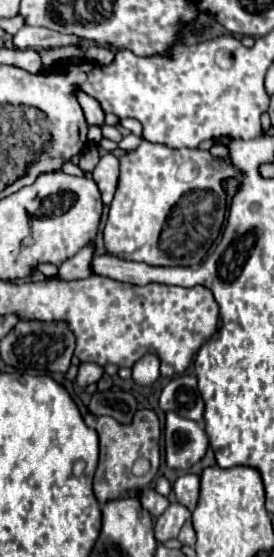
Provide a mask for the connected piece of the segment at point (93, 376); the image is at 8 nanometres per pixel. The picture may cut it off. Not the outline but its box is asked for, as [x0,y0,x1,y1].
[77,364,103,388]

